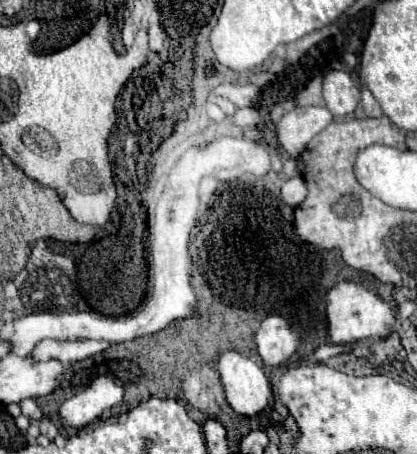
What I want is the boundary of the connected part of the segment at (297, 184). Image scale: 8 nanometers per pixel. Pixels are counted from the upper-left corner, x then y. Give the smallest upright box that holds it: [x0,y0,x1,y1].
[281,176,307,206]

